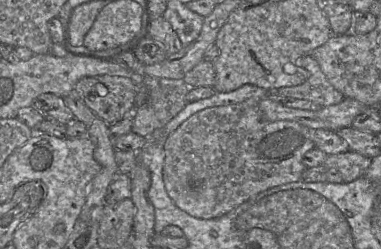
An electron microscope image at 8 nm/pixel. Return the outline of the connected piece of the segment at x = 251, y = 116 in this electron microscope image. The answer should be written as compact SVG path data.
M249 98L237 104L205 108L191 115L176 130L163 138L163 147L165 151L163 181L169 197L178 208L185 211L189 215L199 219L219 218L229 213L250 198L255 197L260 192L263 192L275 186L280 186L283 184L302 180L302 173L306 169L302 162L302 159L306 152L314 148L312 130L317 129L310 129L297 122L288 120L273 122L264 120L261 117L258 107L259 101L261 99L262 98Z

